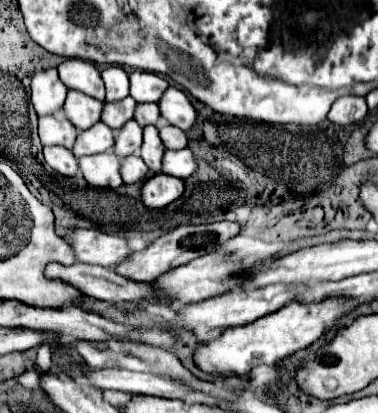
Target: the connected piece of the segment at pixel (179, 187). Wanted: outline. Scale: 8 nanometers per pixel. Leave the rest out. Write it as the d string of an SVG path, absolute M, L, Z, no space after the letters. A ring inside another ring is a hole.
M155 174L141 186L141 200L147 208L165 208L183 194L183 180L167 174Z

